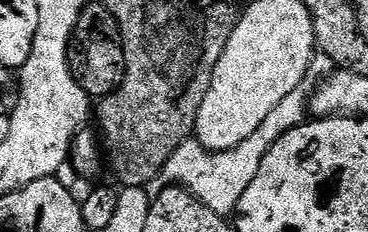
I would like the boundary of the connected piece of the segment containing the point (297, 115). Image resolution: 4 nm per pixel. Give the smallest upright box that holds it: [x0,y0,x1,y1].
[159,85,310,216]

